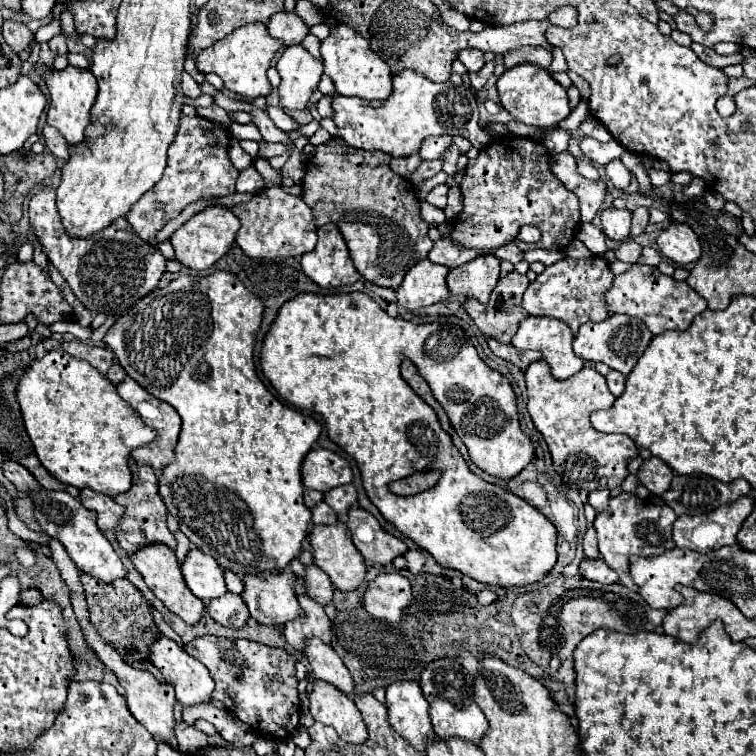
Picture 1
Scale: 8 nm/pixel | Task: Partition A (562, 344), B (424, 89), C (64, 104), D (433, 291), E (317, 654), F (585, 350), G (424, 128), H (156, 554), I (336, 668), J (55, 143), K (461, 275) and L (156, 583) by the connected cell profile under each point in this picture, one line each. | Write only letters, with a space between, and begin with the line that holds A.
A
B G
C
D
E I
F
H L
J
K

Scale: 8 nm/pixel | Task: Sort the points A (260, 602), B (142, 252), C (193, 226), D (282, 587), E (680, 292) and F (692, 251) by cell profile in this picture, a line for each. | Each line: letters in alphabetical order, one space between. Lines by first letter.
A D
B
C
E
F

